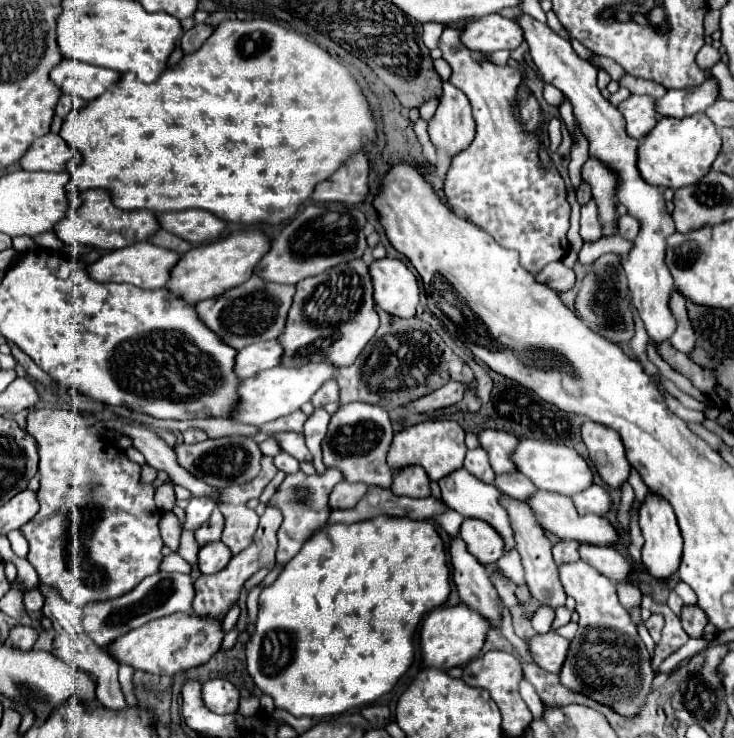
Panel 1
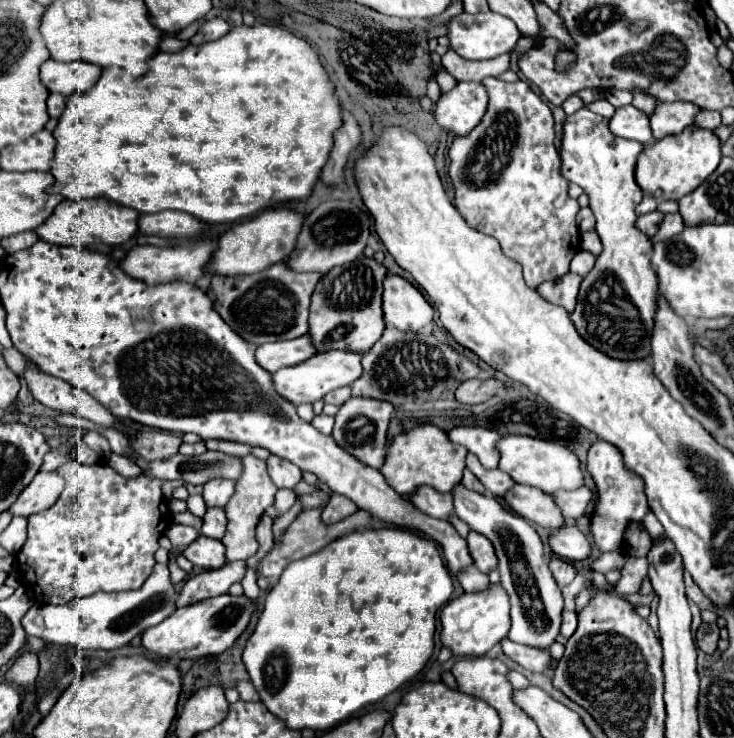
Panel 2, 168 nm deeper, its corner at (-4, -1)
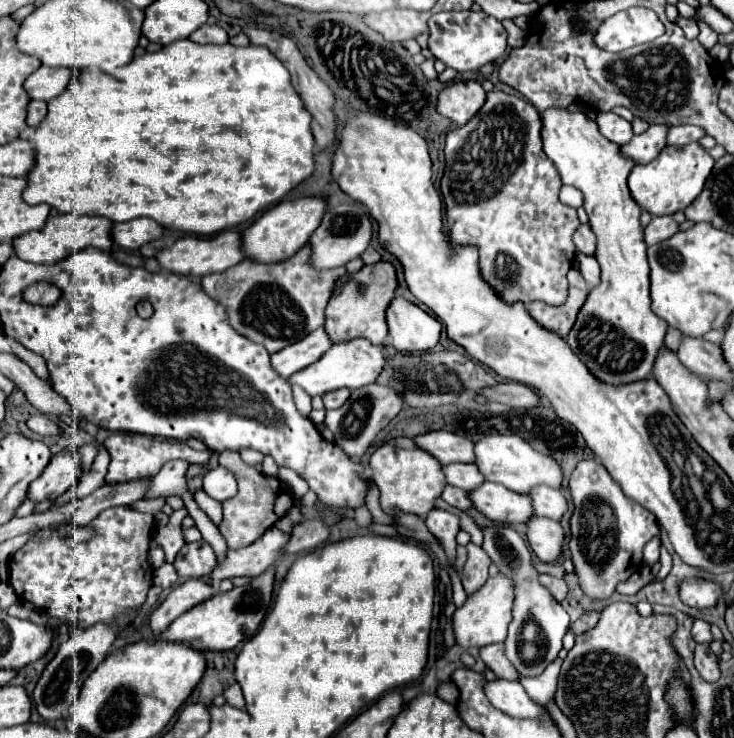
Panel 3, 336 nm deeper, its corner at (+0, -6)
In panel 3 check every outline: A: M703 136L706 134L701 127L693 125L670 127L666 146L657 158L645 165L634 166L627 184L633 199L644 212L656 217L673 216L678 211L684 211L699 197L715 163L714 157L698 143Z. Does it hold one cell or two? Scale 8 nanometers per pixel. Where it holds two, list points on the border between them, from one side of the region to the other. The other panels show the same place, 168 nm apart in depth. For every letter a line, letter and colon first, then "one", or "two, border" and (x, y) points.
A: two, border (697, 142), (690, 142), (682, 147), (666, 146)

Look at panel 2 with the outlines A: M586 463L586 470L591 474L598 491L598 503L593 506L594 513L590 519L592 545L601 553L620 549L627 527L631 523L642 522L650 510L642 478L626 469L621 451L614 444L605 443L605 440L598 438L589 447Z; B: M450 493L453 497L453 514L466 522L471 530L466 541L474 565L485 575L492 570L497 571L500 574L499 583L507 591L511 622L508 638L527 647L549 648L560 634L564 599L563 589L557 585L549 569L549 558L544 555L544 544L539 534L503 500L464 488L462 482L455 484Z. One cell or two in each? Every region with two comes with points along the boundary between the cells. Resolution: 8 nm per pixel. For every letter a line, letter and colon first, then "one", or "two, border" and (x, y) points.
A: one
B: two, border (471, 531), (478, 531), (492, 544), (497, 558), (496, 570)

